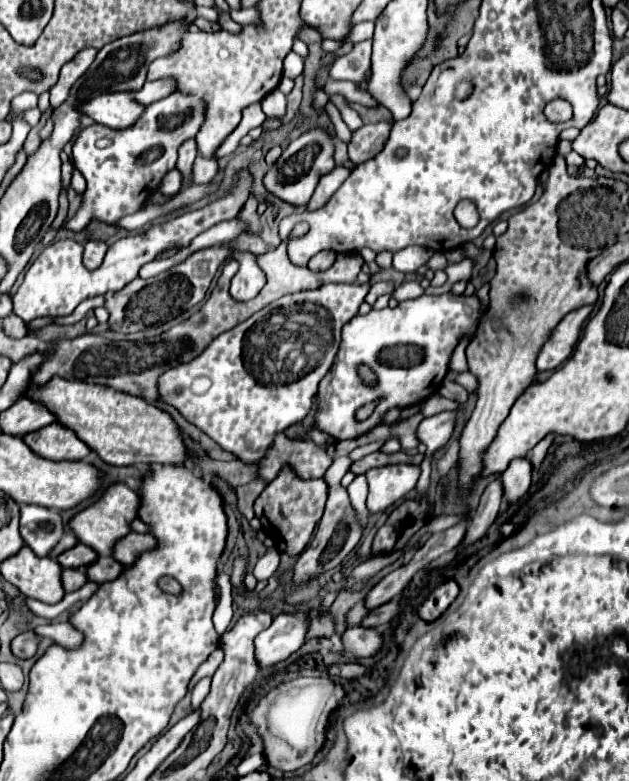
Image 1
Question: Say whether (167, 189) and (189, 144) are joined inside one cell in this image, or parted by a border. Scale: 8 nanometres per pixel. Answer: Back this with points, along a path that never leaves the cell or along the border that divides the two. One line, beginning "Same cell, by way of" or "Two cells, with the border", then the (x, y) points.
Two cells, with the border (176, 168), (178, 168), (182, 172), (183, 188)

